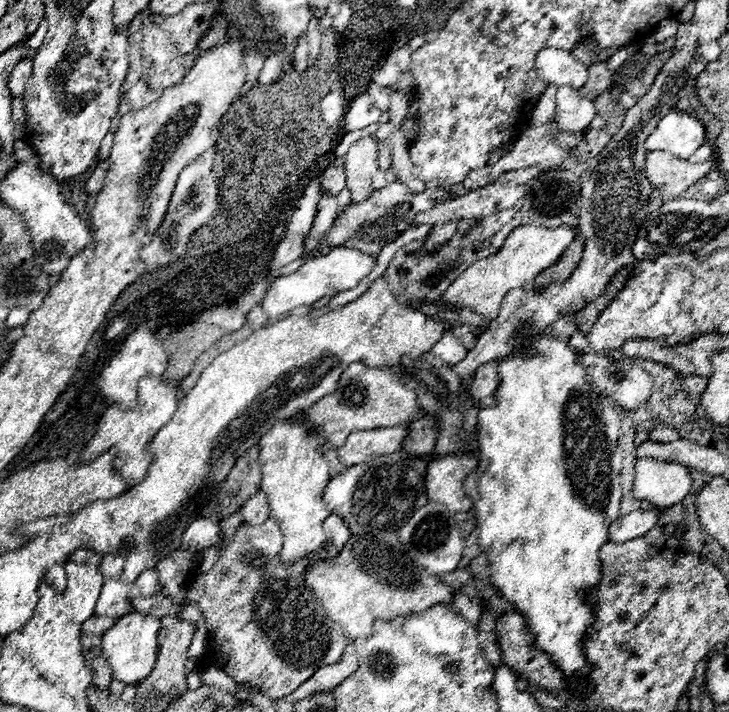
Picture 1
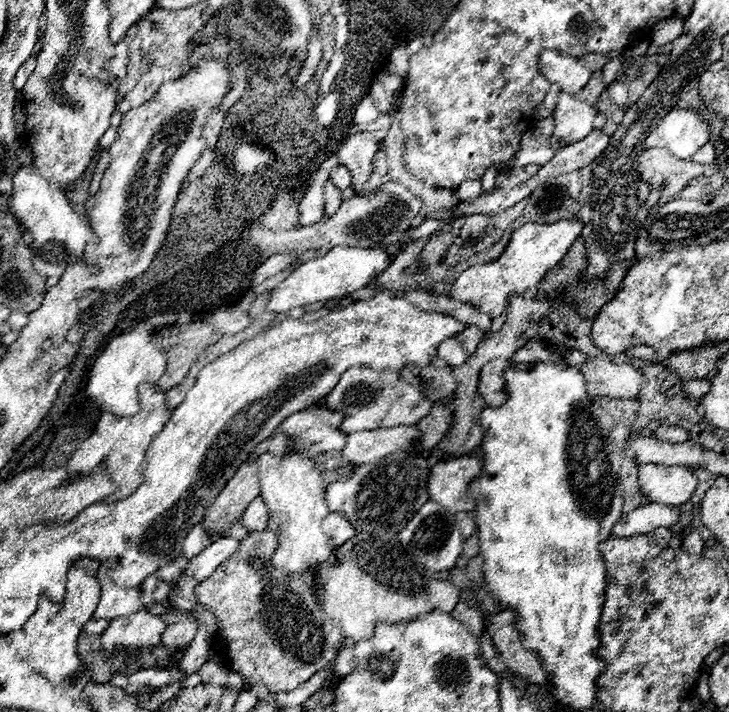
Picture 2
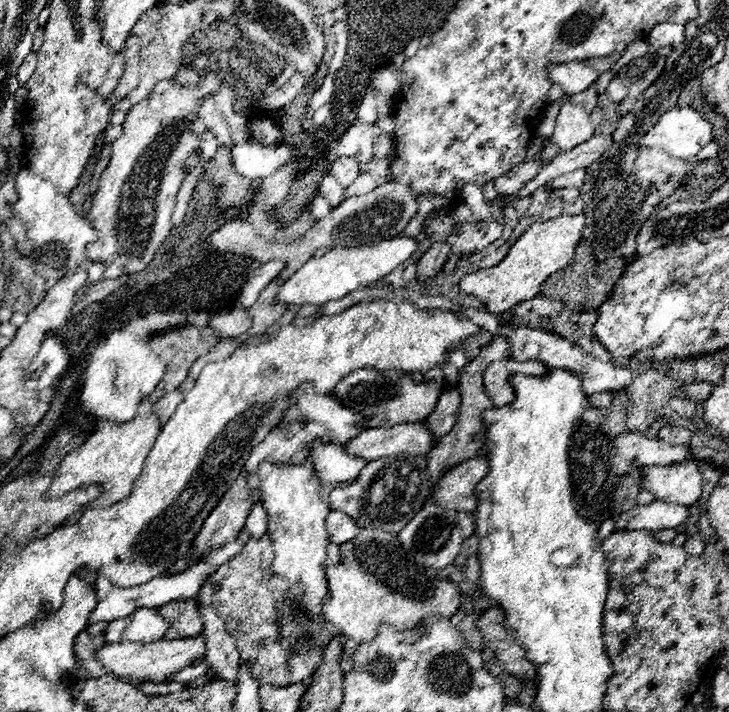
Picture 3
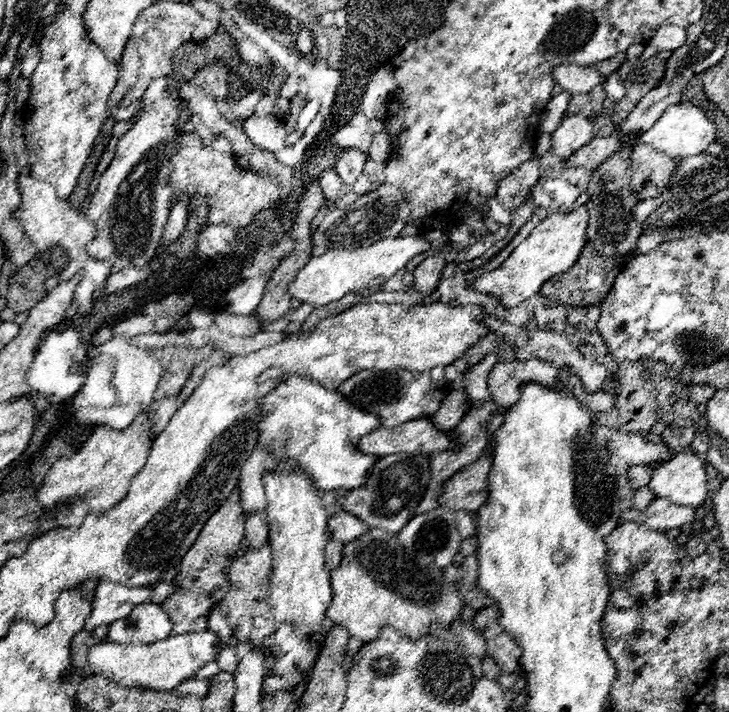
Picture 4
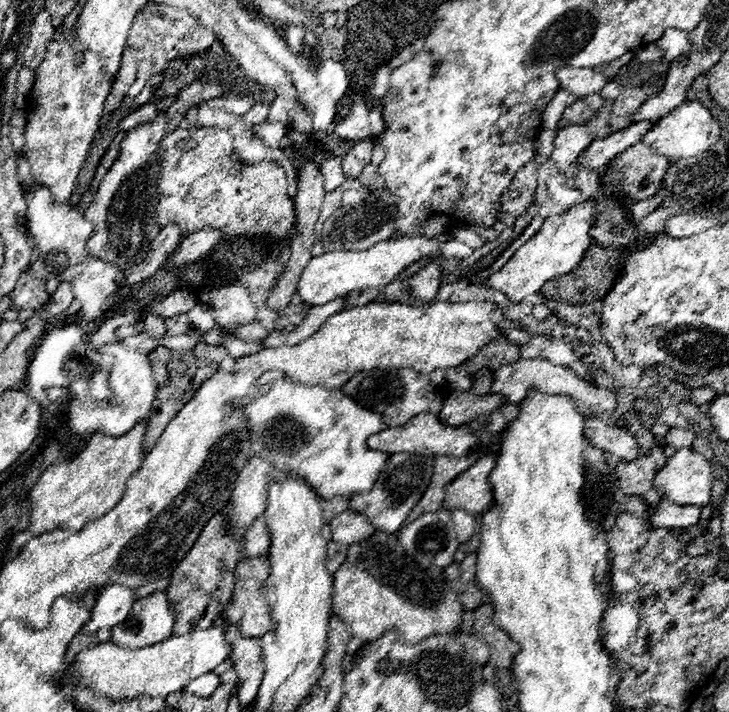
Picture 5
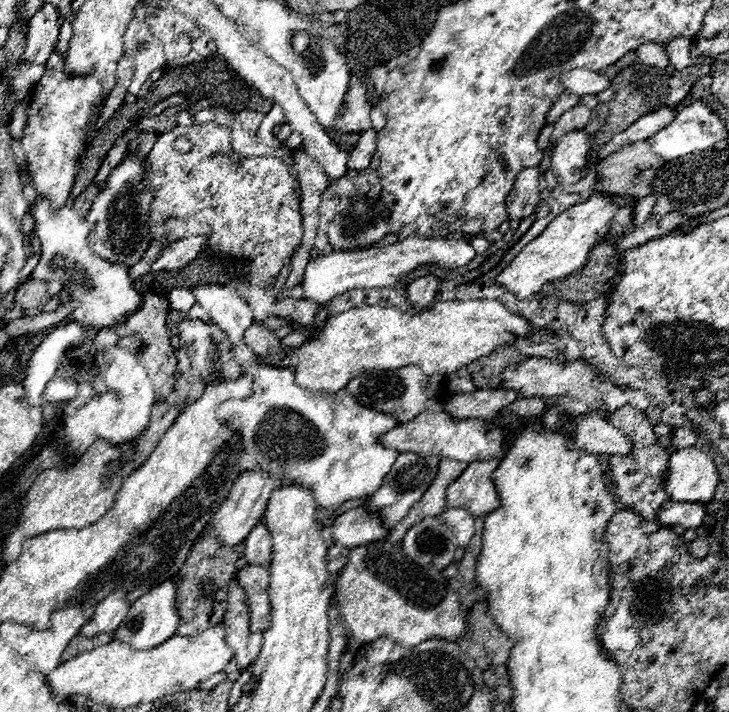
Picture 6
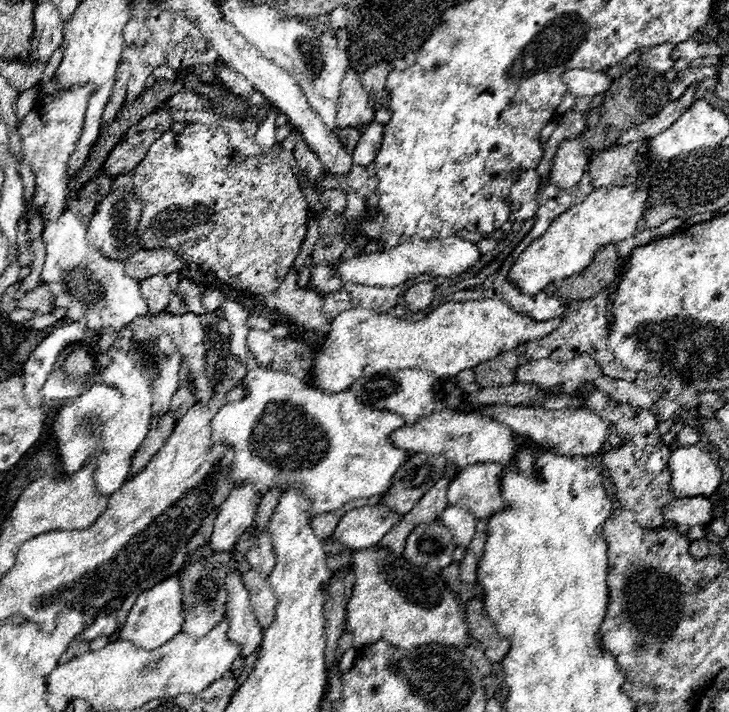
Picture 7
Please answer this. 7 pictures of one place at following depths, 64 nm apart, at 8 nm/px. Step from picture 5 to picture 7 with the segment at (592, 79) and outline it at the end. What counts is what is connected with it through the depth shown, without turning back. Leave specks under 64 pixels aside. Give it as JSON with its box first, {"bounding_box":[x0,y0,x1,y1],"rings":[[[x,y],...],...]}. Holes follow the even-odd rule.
{"bounding_box":[562,68,612,98],"rings":[[[574,68],[562,74],[562,80],[568,86],[568,92],[572,92],[576,98],[594,98],[596,94],[608,92],[612,80],[604,72],[594,72],[594,70],[582,70]]]}

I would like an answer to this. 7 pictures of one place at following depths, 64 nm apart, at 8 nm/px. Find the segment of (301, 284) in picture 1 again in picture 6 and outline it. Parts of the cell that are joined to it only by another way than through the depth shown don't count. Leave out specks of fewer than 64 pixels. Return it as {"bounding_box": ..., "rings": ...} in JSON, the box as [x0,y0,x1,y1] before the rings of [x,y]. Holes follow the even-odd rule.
{"bounding_box":[302,236,476,304],"rings":[[[410,236],[402,242],[362,252],[336,252],[308,262],[302,280],[304,298],[326,304],[336,294],[344,294],[352,288],[390,288],[422,264],[436,264],[446,270],[456,270],[460,266],[466,266],[474,256],[476,250],[470,246],[470,242],[454,238],[440,240],[440,238],[418,238],[418,236]]]}

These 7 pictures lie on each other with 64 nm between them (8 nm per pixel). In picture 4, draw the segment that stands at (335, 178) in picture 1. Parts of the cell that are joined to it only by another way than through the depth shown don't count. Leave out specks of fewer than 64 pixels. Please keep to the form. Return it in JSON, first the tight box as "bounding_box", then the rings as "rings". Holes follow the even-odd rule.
{"bounding_box":[336,150,368,184],"rings":[[[348,150],[336,162],[338,176],[344,180],[344,184],[352,184],[362,174],[362,168],[364,168],[366,160],[368,160],[368,156],[364,152],[360,152],[360,150]]]}

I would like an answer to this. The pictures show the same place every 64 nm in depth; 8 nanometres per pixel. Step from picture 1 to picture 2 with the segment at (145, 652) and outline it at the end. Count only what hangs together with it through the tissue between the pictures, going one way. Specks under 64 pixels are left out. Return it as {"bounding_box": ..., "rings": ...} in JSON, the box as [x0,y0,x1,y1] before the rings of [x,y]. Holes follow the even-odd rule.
{"bounding_box":[102,610,164,675],"rings":[[[138,610],[124,618],[114,618],[102,634],[105,661],[115,673],[127,675],[138,672],[141,669],[138,663],[127,664],[121,661],[121,650],[127,646],[156,646],[160,644],[164,630],[164,620],[146,610]]]}

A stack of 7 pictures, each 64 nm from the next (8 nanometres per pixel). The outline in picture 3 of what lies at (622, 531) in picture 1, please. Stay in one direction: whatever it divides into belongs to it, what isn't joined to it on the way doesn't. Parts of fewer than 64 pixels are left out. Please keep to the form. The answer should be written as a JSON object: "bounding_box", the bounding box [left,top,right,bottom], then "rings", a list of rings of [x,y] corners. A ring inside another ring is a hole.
{"bounding_box":[616,500,690,532],"rings":[[[654,500],[652,504],[646,506],[636,506],[628,512],[622,512],[620,518],[616,520],[616,530],[622,528],[634,528],[634,530],[646,530],[646,532],[656,532],[656,530],[666,530],[666,528],[676,528],[678,524],[686,522],[690,516],[690,510],[686,506],[670,504],[664,500]]]}

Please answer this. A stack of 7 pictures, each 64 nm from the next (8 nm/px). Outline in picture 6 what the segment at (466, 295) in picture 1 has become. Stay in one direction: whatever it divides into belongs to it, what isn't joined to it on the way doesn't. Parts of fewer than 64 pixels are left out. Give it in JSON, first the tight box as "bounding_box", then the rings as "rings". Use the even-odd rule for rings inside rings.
{"bounding_box":[496,192,636,298],"rings":[[[598,192],[590,196],[586,202],[568,208],[566,212],[556,216],[536,240],[532,240],[530,244],[526,244],[526,248],[522,248],[522,252],[518,252],[510,266],[506,266],[504,272],[496,278],[498,284],[508,288],[518,298],[536,296],[544,284],[580,270],[596,244],[608,240],[614,242],[634,232],[634,206],[636,200],[632,196],[606,196]],[[610,226],[614,226],[616,234],[608,234]]]}

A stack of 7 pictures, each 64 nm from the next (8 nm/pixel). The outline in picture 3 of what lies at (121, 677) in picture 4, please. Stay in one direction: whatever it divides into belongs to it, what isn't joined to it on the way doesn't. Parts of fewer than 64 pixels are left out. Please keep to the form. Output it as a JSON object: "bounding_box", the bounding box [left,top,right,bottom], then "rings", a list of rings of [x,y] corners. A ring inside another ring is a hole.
{"bounding_box":[96,636,206,684],"rings":[[[204,636],[176,638],[176,640],[158,640],[152,644],[104,644],[96,652],[96,660],[110,672],[114,678],[130,676],[130,678],[150,678],[154,684],[168,684],[172,674],[178,674],[184,668],[190,668],[194,660],[198,660],[206,652]]]}

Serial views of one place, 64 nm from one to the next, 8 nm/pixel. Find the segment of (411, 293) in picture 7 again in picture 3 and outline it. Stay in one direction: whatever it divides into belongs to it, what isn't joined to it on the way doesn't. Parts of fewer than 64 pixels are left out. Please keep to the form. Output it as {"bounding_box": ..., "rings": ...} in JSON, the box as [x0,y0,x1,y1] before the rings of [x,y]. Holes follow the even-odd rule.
{"bounding_box":[416,242,450,282],"rings":[[[434,242],[432,248],[418,260],[416,278],[422,282],[430,282],[444,266],[450,254],[450,242]]]}

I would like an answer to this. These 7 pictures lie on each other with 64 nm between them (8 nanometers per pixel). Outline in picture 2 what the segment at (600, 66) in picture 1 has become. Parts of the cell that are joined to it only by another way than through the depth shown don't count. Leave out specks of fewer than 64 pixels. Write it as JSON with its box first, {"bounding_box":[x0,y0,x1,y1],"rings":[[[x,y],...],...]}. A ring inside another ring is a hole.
{"bounding_box":[574,72,604,104],"rings":[[[594,72],[590,82],[586,84],[586,88],[582,88],[580,92],[574,94],[576,100],[586,100],[588,104],[596,104],[598,102],[598,96],[602,94],[604,90],[604,84],[602,84],[602,72]]]}

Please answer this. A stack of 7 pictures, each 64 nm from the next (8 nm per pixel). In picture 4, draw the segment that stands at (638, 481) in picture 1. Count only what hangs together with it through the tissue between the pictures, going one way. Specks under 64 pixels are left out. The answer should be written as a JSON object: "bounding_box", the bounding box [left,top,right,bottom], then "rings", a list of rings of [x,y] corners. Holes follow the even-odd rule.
{"bounding_box":[648,452,708,506],"rings":[[[678,452],[674,458],[670,458],[660,468],[654,468],[650,486],[648,486],[658,498],[668,498],[670,502],[678,506],[700,506],[704,504],[708,496],[708,480],[706,480],[706,464],[698,454],[692,452]]]}

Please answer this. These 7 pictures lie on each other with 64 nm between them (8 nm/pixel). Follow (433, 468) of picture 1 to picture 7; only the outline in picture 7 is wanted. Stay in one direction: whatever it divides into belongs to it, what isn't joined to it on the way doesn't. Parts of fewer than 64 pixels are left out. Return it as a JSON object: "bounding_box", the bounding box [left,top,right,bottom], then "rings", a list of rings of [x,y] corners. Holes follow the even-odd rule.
{"bounding_box":[448,464,506,518],"rings":[[[474,464],[460,470],[450,482],[448,504],[464,506],[478,518],[490,518],[506,508],[500,494],[502,464]]]}

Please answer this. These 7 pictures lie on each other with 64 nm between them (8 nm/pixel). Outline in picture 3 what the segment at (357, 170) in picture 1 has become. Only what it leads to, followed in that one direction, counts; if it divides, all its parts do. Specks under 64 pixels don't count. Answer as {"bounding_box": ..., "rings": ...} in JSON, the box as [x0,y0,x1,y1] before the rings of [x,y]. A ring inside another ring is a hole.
{"bounding_box":[334,122,374,174],"rings":[[[354,122],[334,146],[334,154],[340,156],[356,156],[360,160],[360,174],[366,172],[366,162],[372,158],[374,148],[374,134],[368,124]]]}

